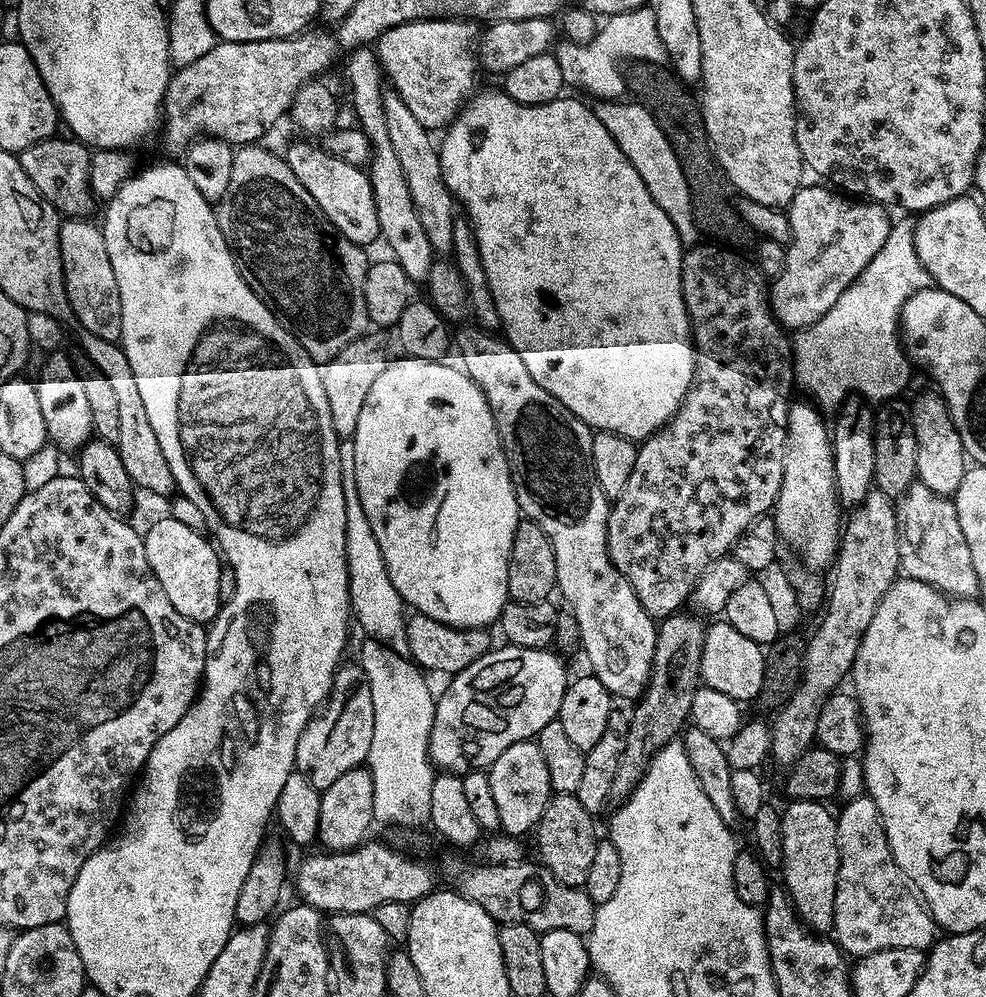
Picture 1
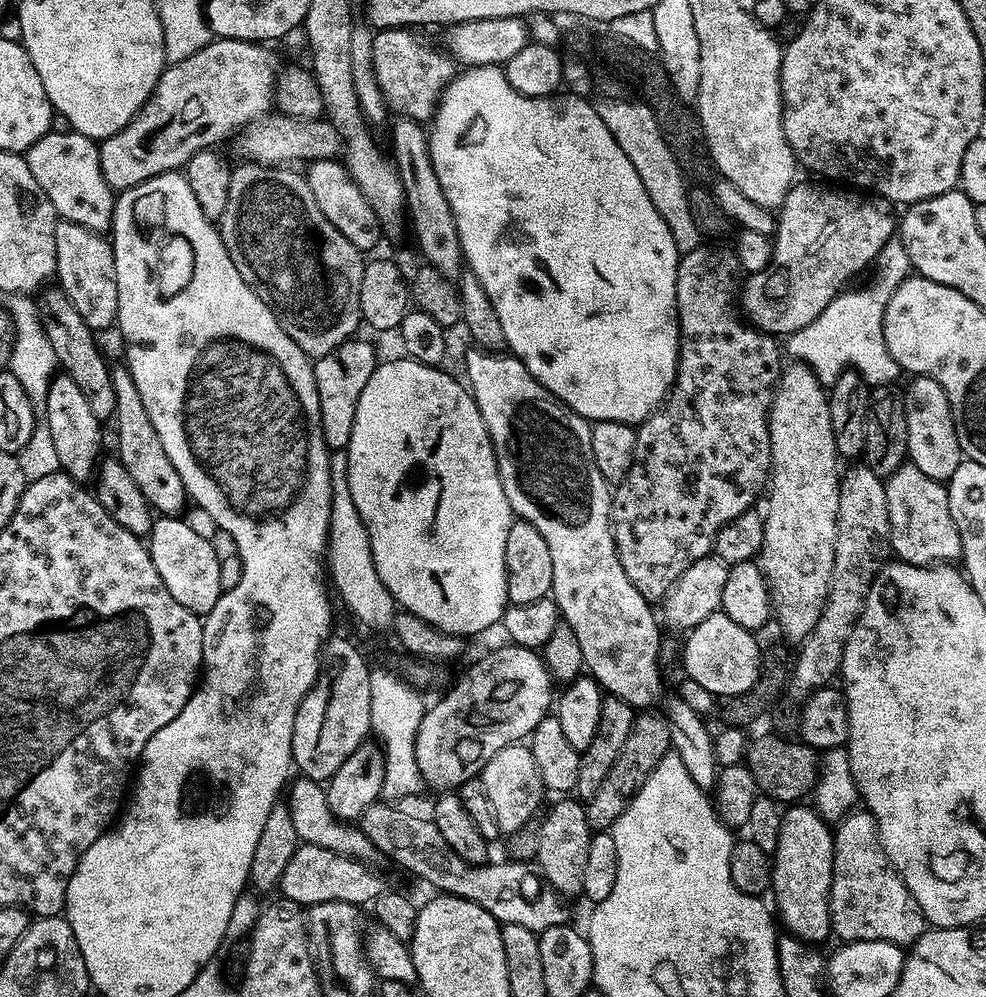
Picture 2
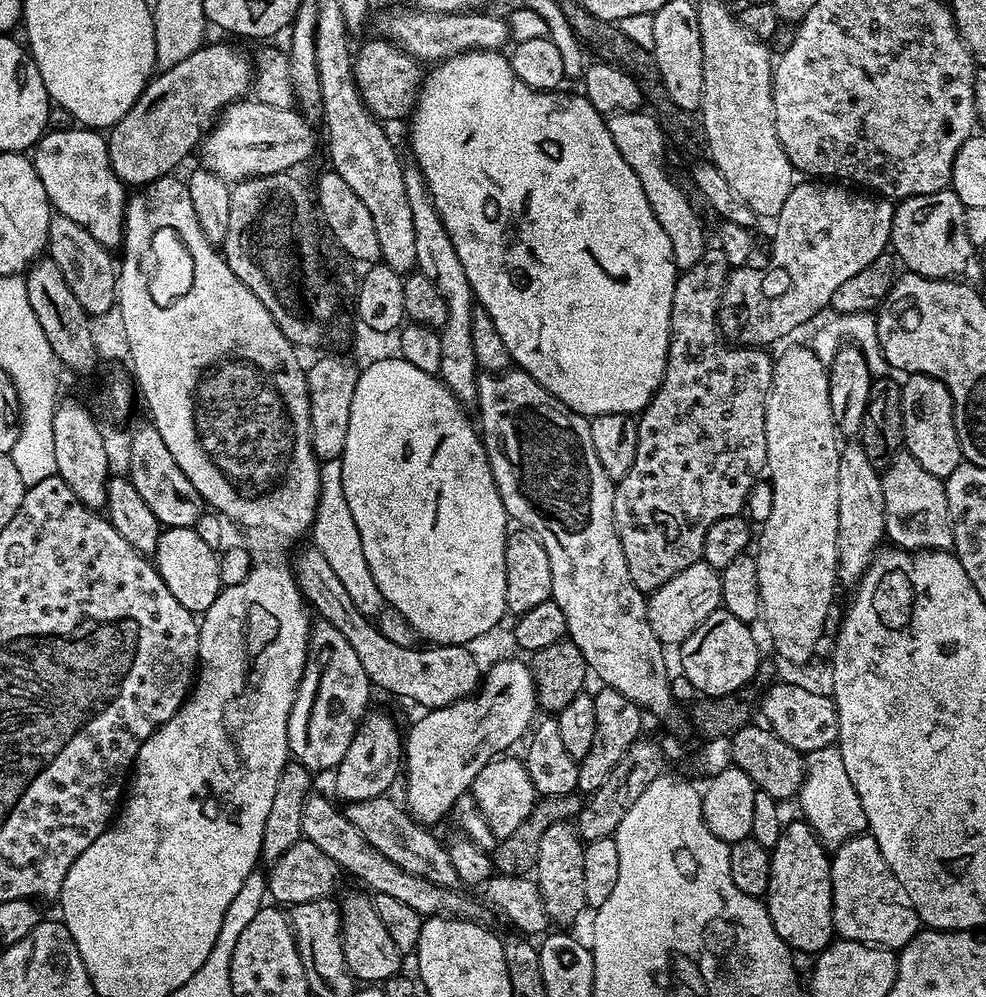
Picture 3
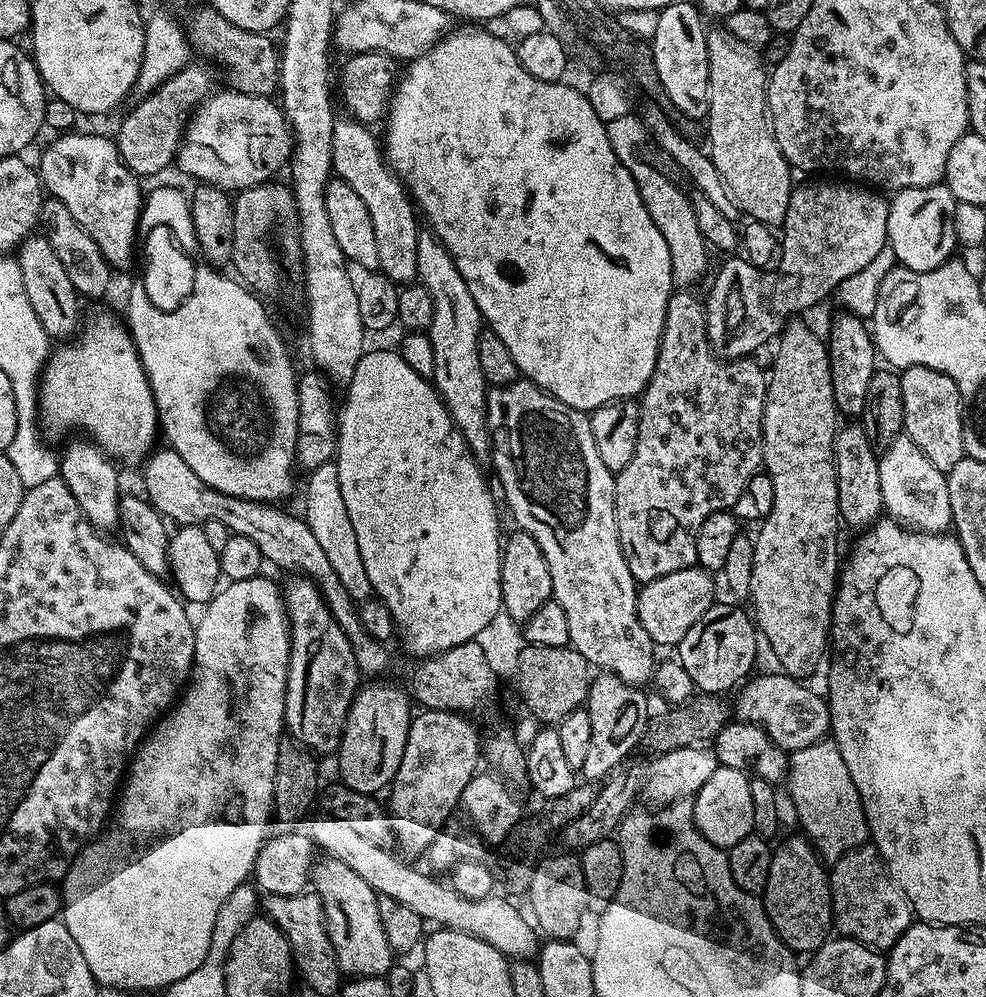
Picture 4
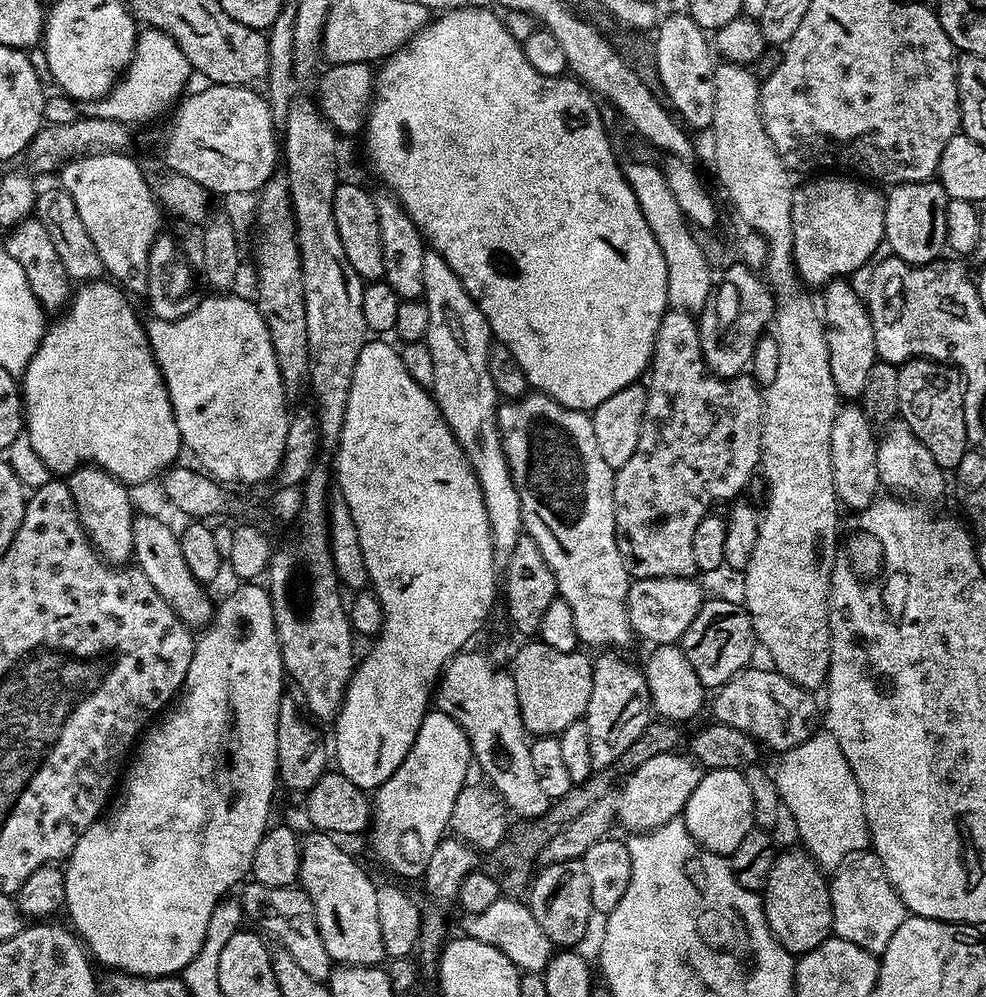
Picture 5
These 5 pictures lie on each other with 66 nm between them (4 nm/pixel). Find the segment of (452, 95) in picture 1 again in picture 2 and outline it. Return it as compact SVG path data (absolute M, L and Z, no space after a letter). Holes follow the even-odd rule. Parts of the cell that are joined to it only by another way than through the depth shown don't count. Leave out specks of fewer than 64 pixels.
M386 28L374 35L374 74L384 101L397 117L431 121L446 86L458 75L458 65L443 47L435 48L412 28Z

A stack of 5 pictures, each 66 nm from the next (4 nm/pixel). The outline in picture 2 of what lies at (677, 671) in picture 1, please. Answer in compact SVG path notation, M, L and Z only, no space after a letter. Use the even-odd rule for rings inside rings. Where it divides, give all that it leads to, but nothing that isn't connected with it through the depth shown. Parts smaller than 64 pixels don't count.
M656 714L637 715L632 723L630 738L626 738L626 746L622 746L622 754L618 754L614 766L610 766L610 774L606 774L606 782L602 782L602 786L598 788L598 794L594 794L594 798L587 801L588 825L592 829L611 829L612 823L628 809L638 790L642 790L654 766L658 766L658 762L662 762L662 758L669 755L672 739L667 719L660 714L652 715Z

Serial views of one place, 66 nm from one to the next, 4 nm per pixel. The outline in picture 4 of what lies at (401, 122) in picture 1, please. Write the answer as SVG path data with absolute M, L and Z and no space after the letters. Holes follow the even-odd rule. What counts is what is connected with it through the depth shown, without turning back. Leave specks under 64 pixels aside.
M421 231L418 238L418 280L434 302L434 318L426 335L434 346L434 374L431 383L448 408L456 428L464 435L468 449L477 460L484 462L492 455L492 431L488 429L488 393L490 385L478 364L478 342L482 331L482 317L466 286L466 278L458 274L454 258L442 241L431 231Z

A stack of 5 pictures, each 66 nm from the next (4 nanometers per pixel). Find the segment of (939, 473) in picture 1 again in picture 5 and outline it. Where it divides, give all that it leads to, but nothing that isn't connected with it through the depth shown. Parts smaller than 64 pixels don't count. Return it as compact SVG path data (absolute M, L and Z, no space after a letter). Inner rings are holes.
M917 358L899 365L899 415L914 430L918 442L930 450L934 462L945 470L954 470L969 451L966 422L964 421L964 382L953 365L939 360Z

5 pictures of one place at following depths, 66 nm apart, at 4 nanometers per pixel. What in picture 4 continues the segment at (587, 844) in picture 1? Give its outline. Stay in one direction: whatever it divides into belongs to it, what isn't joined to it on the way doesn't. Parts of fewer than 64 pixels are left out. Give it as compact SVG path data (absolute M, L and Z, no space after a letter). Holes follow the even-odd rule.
M575 855L552 856L541 859L536 866L534 882L530 882L526 899L532 903L531 919L548 940L571 941L580 932L584 924L584 915L590 909L590 897L582 866Z

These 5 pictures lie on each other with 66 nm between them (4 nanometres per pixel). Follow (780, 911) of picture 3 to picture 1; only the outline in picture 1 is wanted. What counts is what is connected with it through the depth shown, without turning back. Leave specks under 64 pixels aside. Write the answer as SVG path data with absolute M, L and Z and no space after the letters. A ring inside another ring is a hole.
M792 800L788 809L783 809L782 822L782 869L786 895L792 901L793 908L801 920L817 934L824 934L832 928L834 922L834 898L838 882L838 834L836 833L836 816L828 809L827 803L819 800Z

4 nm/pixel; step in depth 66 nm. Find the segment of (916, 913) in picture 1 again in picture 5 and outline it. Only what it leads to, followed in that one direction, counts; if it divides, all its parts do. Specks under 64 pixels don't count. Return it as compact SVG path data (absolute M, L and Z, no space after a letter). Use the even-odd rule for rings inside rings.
M869 850L846 858L846 862L831 873L828 893L832 903L832 932L867 952L884 952L890 938L894 938L894 930L902 926L906 909L900 895L888 881L876 853Z

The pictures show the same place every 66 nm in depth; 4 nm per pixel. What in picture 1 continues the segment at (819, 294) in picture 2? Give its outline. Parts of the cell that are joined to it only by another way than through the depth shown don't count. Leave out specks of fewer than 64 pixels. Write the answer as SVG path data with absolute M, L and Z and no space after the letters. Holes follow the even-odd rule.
M805 183L794 194L790 205L792 239L786 248L787 267L770 284L772 312L788 330L810 327L838 302L838 298L862 274L862 270L866 269L870 260L882 248L894 221L892 216L888 217L889 209L885 205L849 198L823 183L820 184Z

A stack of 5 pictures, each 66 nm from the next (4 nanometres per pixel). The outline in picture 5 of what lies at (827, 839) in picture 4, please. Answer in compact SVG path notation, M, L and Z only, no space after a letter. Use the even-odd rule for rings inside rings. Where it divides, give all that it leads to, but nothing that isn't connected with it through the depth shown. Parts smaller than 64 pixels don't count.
M817 730L812 737L779 757L780 765L774 768L781 805L796 823L799 843L815 860L821 870L835 870L859 852L870 848L866 810L862 790L842 754L842 746L827 730Z

